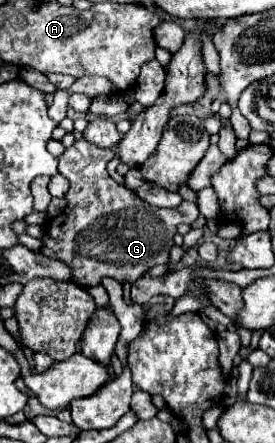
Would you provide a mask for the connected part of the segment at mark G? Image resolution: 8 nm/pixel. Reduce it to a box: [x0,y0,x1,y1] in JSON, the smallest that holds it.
[41,140,199,286]

